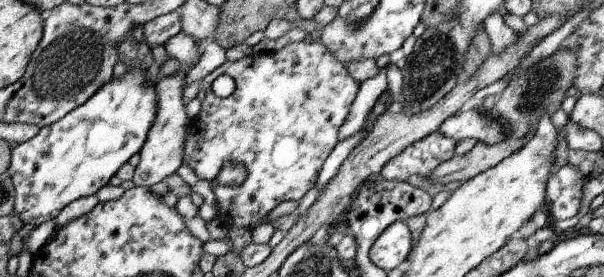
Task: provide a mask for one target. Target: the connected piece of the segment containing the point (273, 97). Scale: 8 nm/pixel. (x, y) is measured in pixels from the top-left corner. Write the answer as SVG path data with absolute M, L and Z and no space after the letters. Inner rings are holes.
M318 40L312 41L311 43L304 41L290 43L273 53L253 53L252 55L243 57L235 62L227 61L214 70L214 72L208 74L207 77L204 77L200 88L206 92L206 96L201 102L201 111L199 112L199 115L196 119L190 120L187 126L186 140L183 144L183 164L188 165L192 170L195 170L196 174L202 180L212 183L215 181L222 165L226 161L241 162L247 170L246 180L240 186L235 187L225 187L224 185L216 184L213 186L213 193L215 194L216 208L220 209L220 212L226 212L220 214L222 222L224 222L224 216L226 216L226 224L228 224L228 226L247 228L252 231L258 226L258 222L260 222L260 220L262 220L271 210L274 210L278 204L284 201L300 200L300 198L314 186L318 180L318 174L320 174L324 160L328 158L328 155L334 150L334 146L338 143L338 129L344 124L344 120L346 120L346 116L348 116L350 105L359 89L359 82L350 76L346 67L321 43L320 40ZM222 74L228 74L228 76L231 76L236 83L234 92L226 98L218 97L212 91L212 82L214 82L218 76L222 76Z

